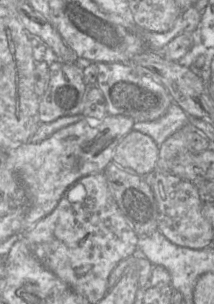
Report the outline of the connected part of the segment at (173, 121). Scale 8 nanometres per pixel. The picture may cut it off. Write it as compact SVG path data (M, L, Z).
M173 102L166 113L157 120L135 122L132 129L150 136L160 146L176 131L189 125L189 119L186 112Z

